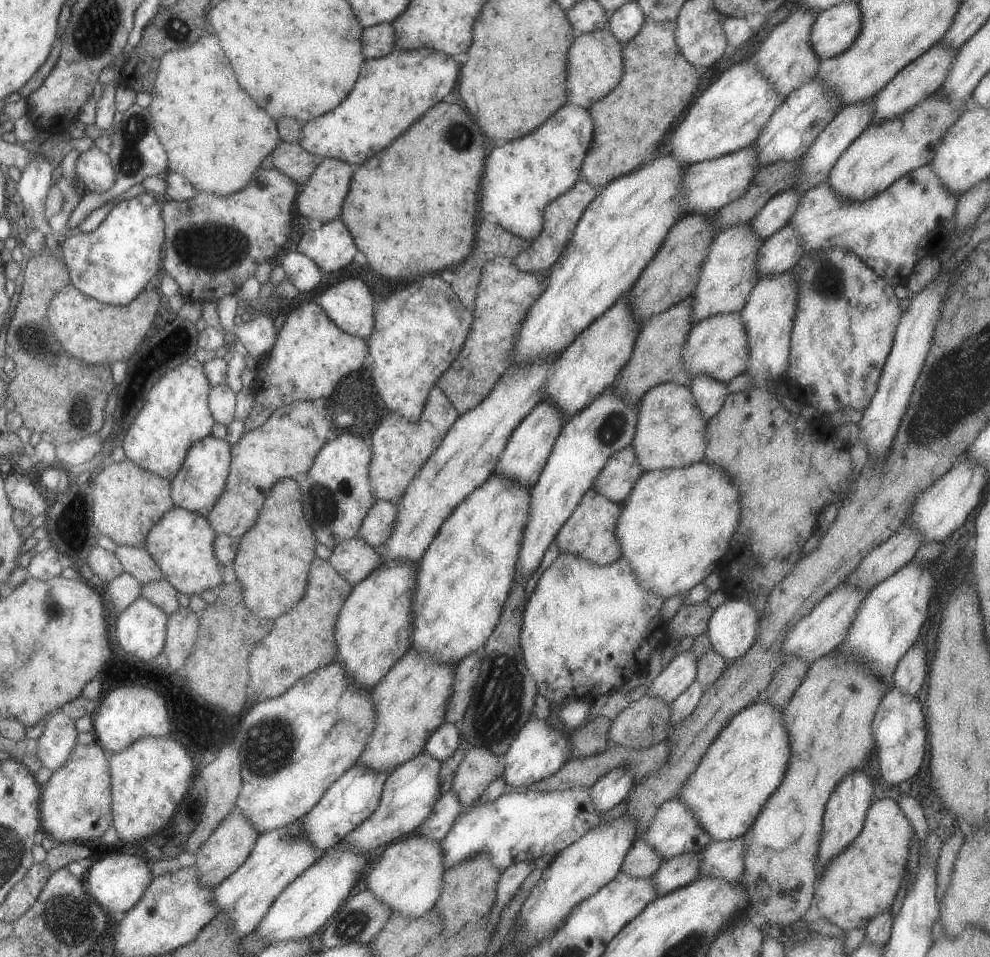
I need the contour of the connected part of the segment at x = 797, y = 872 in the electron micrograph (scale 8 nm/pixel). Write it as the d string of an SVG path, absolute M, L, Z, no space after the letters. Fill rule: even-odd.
M830 651L828 654L821 656L812 663L805 674L804 680L798 687L798 690L794 693L792 700L785 706L785 725L787 733L789 734L792 754L788 763L788 768L783 781L779 784L779 787L774 791L774 794L768 798L766 804L763 805L762 812L757 816L756 822L752 825L752 828L744 835L746 852L745 852L745 871L742 880L744 888L751 898L751 908L754 908L756 912L765 918L765 929L772 924L779 924L781 926L790 925L792 922L800 920L806 914L810 904L812 904L812 898L815 897L815 883L818 880L817 870L817 854L819 844L821 841L821 830L823 827L823 814L825 811L826 803L834 788L838 786L838 782L850 774L850 772L856 772L858 768L862 769L868 762L870 762L870 754L874 752L876 744L874 744L874 736L872 736L872 720L874 720L874 714L878 710L878 704L880 700L884 698L884 695L889 691L888 685L878 684L878 680L875 676L868 674L868 670L864 666L859 666L858 663L851 662L850 659L843 659L842 655L839 655L838 651Z

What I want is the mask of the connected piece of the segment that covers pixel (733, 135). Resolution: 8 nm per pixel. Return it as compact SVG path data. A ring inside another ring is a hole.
M754 60L736 64L726 70L716 84L694 98L663 153L670 153L690 166L754 145L784 99Z

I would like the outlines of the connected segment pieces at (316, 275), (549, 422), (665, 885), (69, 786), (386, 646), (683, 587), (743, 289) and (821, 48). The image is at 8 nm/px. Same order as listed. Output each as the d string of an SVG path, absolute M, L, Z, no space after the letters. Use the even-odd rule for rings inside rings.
M294 250L276 263L284 268L287 278L300 292L312 292L324 278L324 271L309 256Z
M550 399L542 400L516 426L514 432L511 432L508 444L499 458L494 473L504 475L507 479L512 479L523 487L532 489L532 486L536 484L536 481L542 474L542 469L546 466L557 436L561 433L566 421L567 418Z
M702 850L666 859L652 877L659 896L694 882L701 876L702 863Z
M77 742L66 764L53 772L47 784L42 787L40 803L41 830L56 843L71 843L76 840L100 838L113 825L112 785L109 769L109 753L98 742L83 745Z
M392 559L378 565L364 580L353 585L351 593L340 609L336 628L336 661L342 663L355 686L372 688L411 648L413 631L413 596L417 587L419 562Z
M700 461L687 467L644 471L622 508L615 528L622 557L630 561L643 587L664 600L692 590L714 572L731 545L738 522L741 522L740 488L724 467L710 461Z
M749 223L737 224L718 232L707 254L695 288L693 324L722 313L741 312L759 279L759 254L763 238Z
M854 1L835 4L822 11L811 28L811 43L820 59L846 52L863 25L862 11Z

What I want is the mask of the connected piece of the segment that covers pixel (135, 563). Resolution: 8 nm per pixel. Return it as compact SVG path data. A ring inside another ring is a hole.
M119 545L116 556L121 560L124 571L137 578L142 584L165 579L164 572L146 546L138 548Z

